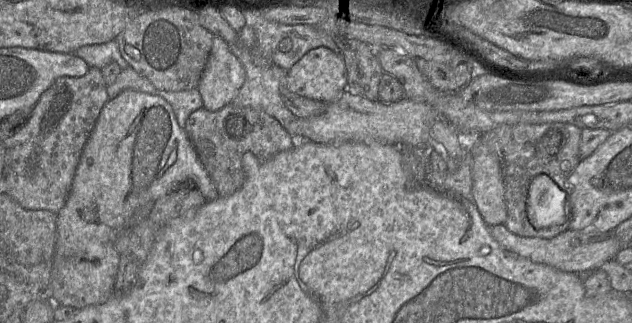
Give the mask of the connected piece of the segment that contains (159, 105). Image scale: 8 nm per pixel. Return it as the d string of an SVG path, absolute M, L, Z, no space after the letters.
M132 89L122 91L115 98L108 100L103 106L82 150L65 205L56 214L56 241L54 257L84 257L90 251L92 246L114 243L120 233L130 230L130 228L141 220L148 219L149 213L152 209L152 204L154 204L155 201L174 189L186 184L195 186L201 192L206 202L213 201L219 197L216 186L203 167L186 131L178 125L171 105L164 98L157 95L135 91Z

